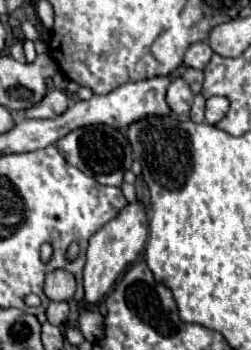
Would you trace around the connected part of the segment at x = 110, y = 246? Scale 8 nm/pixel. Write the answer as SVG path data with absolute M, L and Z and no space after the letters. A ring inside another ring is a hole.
M142 202L126 204L124 210L112 222L104 224L92 238L86 250L86 266L84 266L84 290L86 290L86 304L98 304L102 296L106 296L118 274L122 274L144 250L148 240L148 218Z

